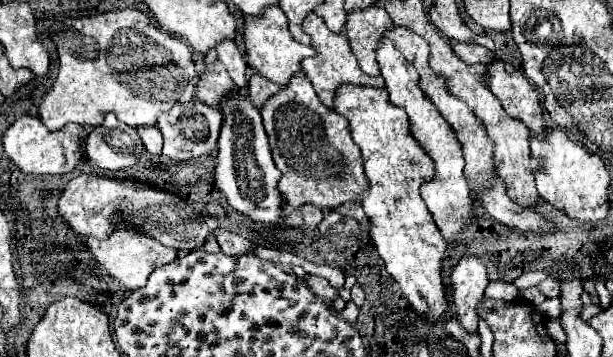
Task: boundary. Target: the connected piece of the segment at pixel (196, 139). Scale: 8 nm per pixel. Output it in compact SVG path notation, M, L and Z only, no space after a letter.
M199 99L191 103L175 103L171 111L161 113L157 117L157 129L163 133L163 155L167 155L173 161L191 161L201 155L211 155L217 147L219 127L221 127L223 115Z

